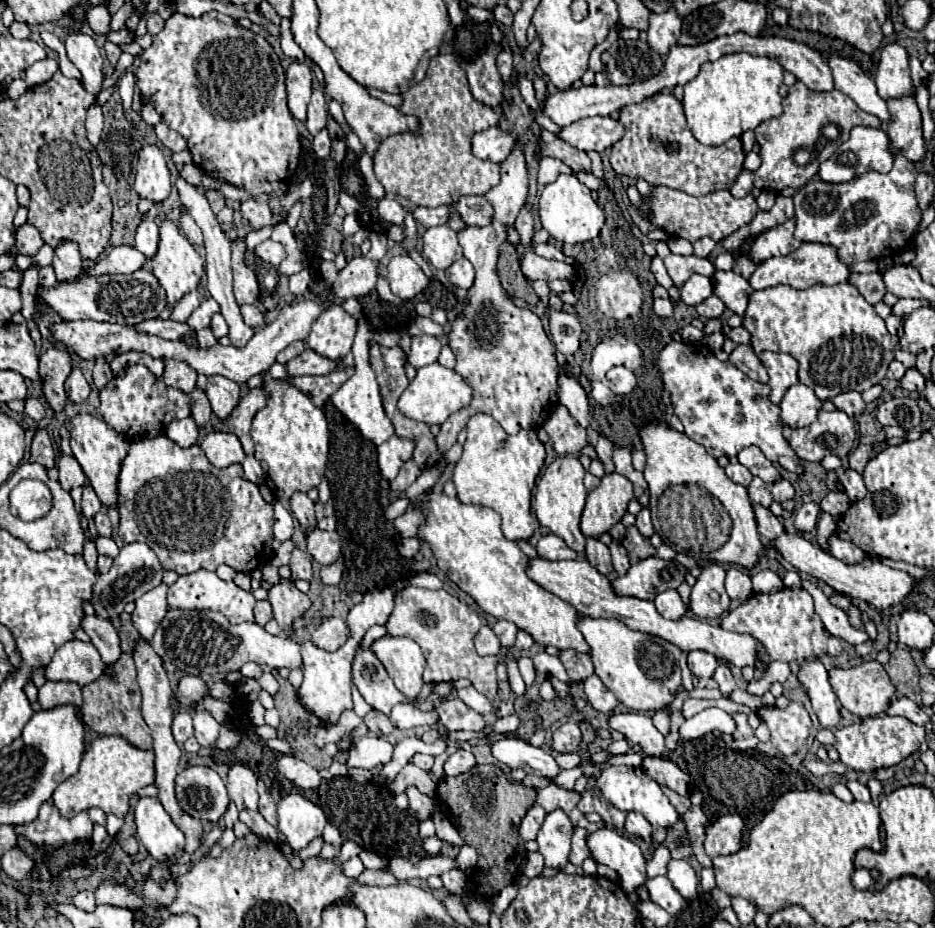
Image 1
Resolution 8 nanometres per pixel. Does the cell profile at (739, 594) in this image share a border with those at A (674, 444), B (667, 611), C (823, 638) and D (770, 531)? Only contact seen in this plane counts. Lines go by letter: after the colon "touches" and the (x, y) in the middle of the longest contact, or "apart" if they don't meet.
A: touches (738, 566)
B: apart
C: touches (748, 598)
D: apart

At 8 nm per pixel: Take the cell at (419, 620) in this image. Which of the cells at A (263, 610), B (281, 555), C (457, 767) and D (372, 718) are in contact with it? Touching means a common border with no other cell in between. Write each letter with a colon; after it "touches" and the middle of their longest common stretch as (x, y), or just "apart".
A: apart
B: apart
C: apart
D: apart

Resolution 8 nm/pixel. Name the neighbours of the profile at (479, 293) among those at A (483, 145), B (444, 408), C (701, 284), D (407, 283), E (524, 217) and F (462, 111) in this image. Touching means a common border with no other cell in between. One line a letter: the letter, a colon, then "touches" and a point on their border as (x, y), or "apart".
A: touches (510, 151)
B: touches (470, 399)
C: apart
D: apart
E: touches (518, 215)
F: touches (497, 182)

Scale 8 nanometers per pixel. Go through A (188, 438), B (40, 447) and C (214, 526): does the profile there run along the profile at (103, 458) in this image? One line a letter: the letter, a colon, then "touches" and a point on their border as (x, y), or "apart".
A: apart
B: apart
C: touches (117, 487)

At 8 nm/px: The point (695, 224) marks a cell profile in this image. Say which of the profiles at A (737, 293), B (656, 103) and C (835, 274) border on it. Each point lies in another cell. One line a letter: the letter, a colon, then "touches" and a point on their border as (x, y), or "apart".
A: apart
B: touches (690, 194)
C: apart

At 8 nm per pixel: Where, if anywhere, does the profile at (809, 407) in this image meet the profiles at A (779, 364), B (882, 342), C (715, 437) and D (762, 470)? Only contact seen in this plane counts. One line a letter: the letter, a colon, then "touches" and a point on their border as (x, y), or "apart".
A: touches (786, 391)
B: touches (811, 389)
C: touches (778, 415)
D: apart

